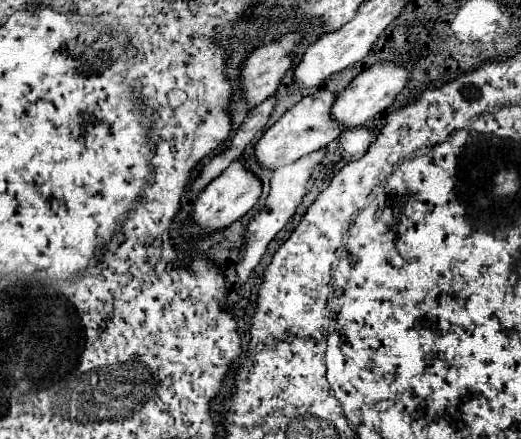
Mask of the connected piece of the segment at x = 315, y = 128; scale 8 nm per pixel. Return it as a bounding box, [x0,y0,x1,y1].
[255,88,341,170]

